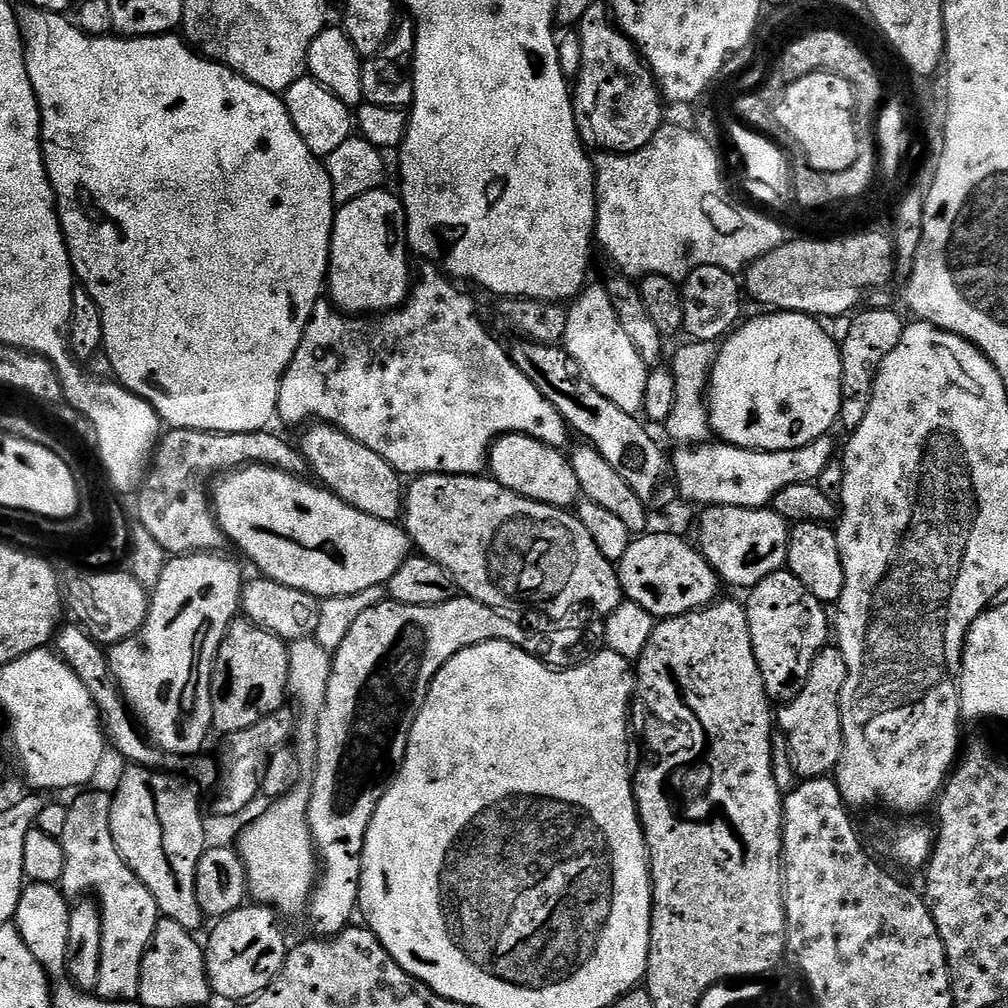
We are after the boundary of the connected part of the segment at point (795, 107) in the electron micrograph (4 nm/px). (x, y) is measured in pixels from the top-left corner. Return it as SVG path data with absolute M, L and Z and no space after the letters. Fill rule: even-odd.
M833 72L806 74L806 78L798 78L785 90L777 104L777 122L796 139L813 173L841 172L856 161L856 91L846 78Z

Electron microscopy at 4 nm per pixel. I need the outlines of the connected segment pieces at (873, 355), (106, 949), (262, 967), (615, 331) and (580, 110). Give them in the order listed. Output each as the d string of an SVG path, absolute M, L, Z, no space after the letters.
M870 307L857 311L851 320L852 325L849 326L848 333L845 334L844 340L842 336L839 341L840 357L842 358L842 402L840 403L839 423L845 424L848 430L855 430L858 426L862 426L862 418L866 418L866 410L870 410L870 398L874 390L876 375L886 354L890 354L890 350L894 350L894 346L898 346L906 327L906 320L903 320L892 308L872 309Z
M84 790L67 805L66 827L59 842L62 854L66 854L66 870L62 870L59 887L93 888L94 899L100 905L102 918L102 962L98 966L98 986L95 995L102 1000L127 1005L127 1000L139 1001L138 982L142 978L142 958L154 938L154 930L161 914L154 902L154 894L146 890L144 883L130 870L130 866L118 854L114 838L110 834L110 810L112 796L104 792Z
M252 902L211 925L204 961L208 981L217 997L247 1002L274 982L278 970L282 970L286 962L290 947L289 941L284 941L279 919L281 917L271 907Z
M589 283L571 301L562 347L571 363L579 368L580 375L598 390L598 394L602 394L602 398L610 398L618 410L643 413L650 368L638 358L634 342L630 342L626 330L622 330L622 322L618 322L618 314L614 314L614 302L610 302L610 294L603 283Z
M594 2L578 25L582 42L582 66L574 80L572 109L580 139L589 149L604 154L627 154L645 148L665 123L665 101L660 87L636 51L636 45L620 31L607 3Z

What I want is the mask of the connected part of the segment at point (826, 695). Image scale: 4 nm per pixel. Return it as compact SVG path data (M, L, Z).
M826 646L816 656L814 666L802 686L802 690L793 700L787 701L784 708L778 712L778 732L786 738L788 743L788 757L792 763L793 773L800 778L824 778L835 769L836 763L844 749L844 735L842 734L842 718L840 717L840 695L842 686L846 682L846 658L839 647Z

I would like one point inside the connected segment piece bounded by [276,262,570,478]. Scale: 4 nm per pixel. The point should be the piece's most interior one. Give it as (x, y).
(426, 386)

